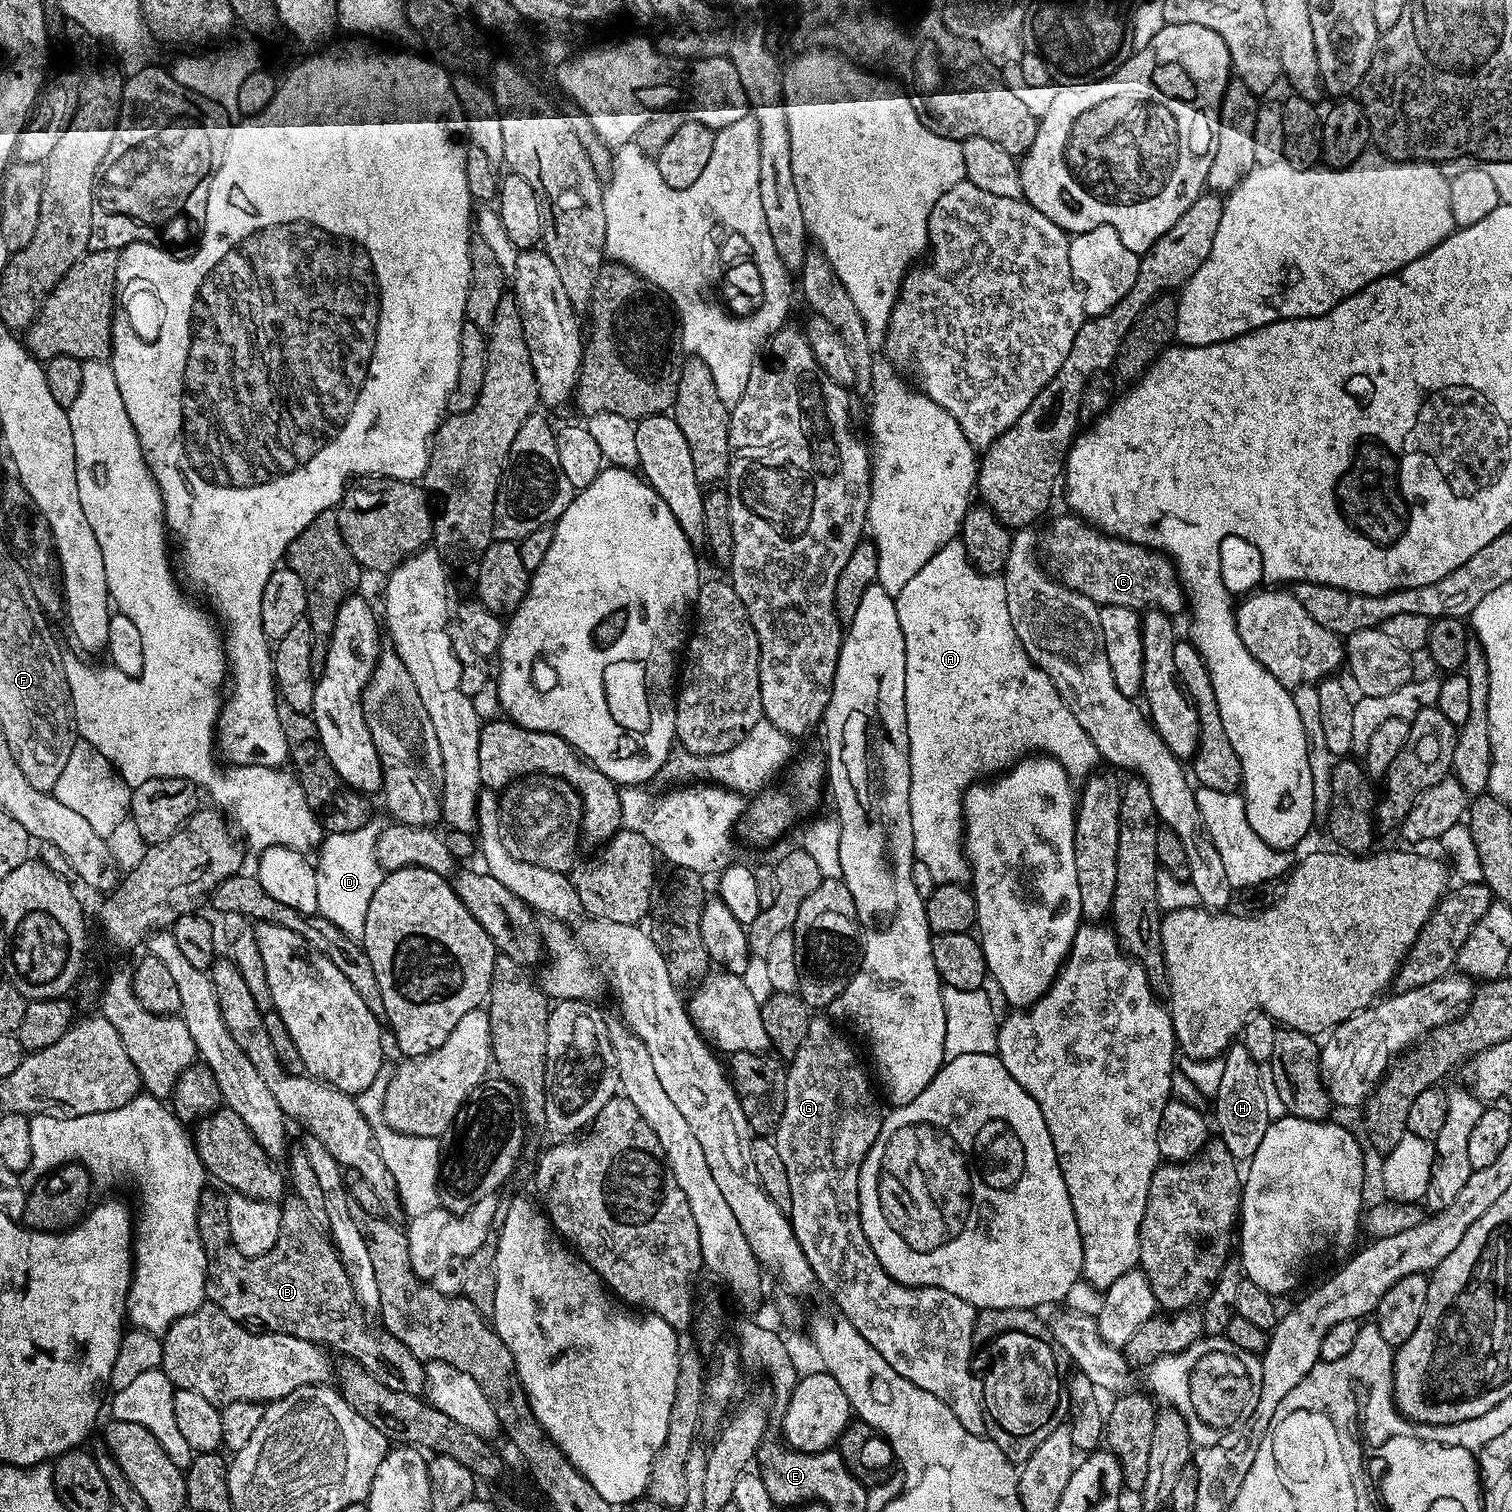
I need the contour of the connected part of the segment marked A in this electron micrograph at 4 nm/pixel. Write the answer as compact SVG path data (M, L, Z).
M953 542L942 546L934 554L934 558L930 558L930 562L926 562L926 566L922 566L922 570L918 570L918 574L914 574L914 578L910 578L906 586L902 586L902 590L895 597L898 622L902 626L902 638L906 642L906 730L910 734L910 818L914 831L914 858L929 867L936 884L964 884L971 879L971 867L963 849L964 795L973 782L989 774L999 774L1029 754L1052 757L1068 771L1069 777L1088 778L1097 767L1096 760L1101 759L1101 754L1094 746L1094 742L1090 742L1086 730L1078 726L1078 718L1074 718L1074 714L1058 694L1052 679L1029 658L1024 647L1018 642L1018 634L1014 634L1014 626L1010 622L1010 610L1006 610L1006 586L1003 575L987 576L978 571L968 561L963 543Z

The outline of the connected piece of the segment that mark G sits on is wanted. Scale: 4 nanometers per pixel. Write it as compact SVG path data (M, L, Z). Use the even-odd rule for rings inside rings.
M822 1016L809 1017L805 1041L787 1065L786 1110L782 1110L782 1122L774 1133L779 1157L790 1180L792 1229L802 1246L802 1254L806 1254L806 1262L810 1262L814 1270L816 1284L824 1287L829 1298L840 1307L837 1308L839 1315L849 1320L854 1330L858 1330L858 1334L862 1334L862 1338L866 1338L866 1342L870 1342L870 1346L874 1346L874 1350L878 1350L902 1378L946 1402L954 1418L958 1418L970 1434L983 1436L984 1406L974 1375L974 1344L970 1339L974 1334L977 1309L958 1298L958 1294L946 1290L899 1284L882 1270L874 1250L870 1250L870 1242L866 1242L862 1230L858 1178L862 1162L870 1146L874 1146L874 1138L878 1138L885 1113L880 1112L880 1104L872 1093L873 1081L870 1076L868 1081L855 1050L836 1028L838 1026L829 1017Z

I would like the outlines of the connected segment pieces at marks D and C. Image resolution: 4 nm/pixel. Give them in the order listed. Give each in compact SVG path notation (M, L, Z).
M376 818L350 833L327 833L321 840L314 867L318 878L317 913L325 916L338 930L353 938L363 937L366 926L366 910L370 910L370 898L383 882L385 869L376 857L376 843L385 825Z
M1067 515L1058 517L1038 540L1043 563L1055 579L1098 606L1126 606L1169 614L1177 614L1183 608L1185 611L1186 589L1180 583L1176 565L1164 553L1131 544L1119 536L1107 536L1081 516Z

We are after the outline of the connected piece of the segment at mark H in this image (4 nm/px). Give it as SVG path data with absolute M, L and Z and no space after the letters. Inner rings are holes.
M1242 1042L1233 1043L1226 1053L1224 1062L1224 1069L1220 1072L1220 1085L1216 1088L1216 1120L1214 1116L1214 1124L1215 1127L1216 1124L1220 1127L1219 1137L1230 1150L1232 1157L1237 1162L1247 1162L1258 1150L1258 1146L1262 1142L1262 1134L1266 1134L1270 1123L1267 1114L1266 1095L1263 1093L1262 1078L1259 1077L1260 1064L1252 1060Z

